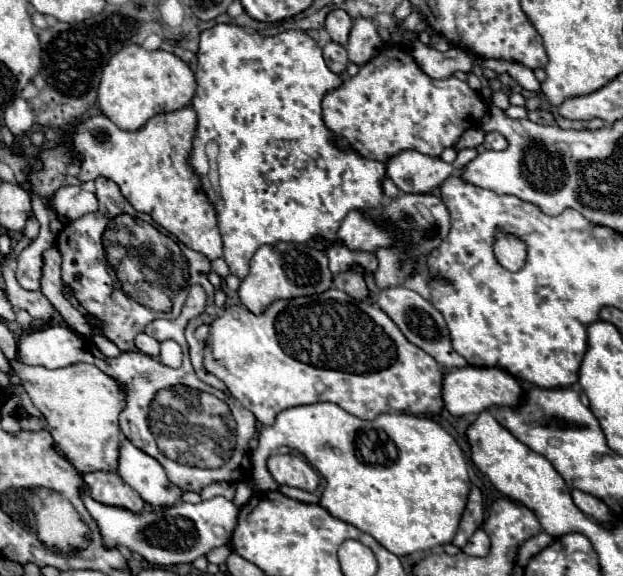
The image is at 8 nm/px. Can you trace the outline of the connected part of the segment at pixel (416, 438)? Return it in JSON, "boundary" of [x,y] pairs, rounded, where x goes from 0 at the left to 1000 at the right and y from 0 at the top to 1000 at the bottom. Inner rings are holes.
{"boundary":[[[531,698],[464,708],[445,722],[438,740],[419,747],[416,771],[403,785],[406,854],[446,851],[448,840],[429,814],[429,795],[432,785],[441,785],[448,774],[480,781],[493,802],[506,809],[525,833],[512,875],[525,882],[531,896],[567,910],[586,927],[596,927],[634,965],[653,965],[721,944],[737,917],[737,903],[756,847],[751,804],[737,771],[724,764],[724,757],[695,729],[660,719],[612,719],[602,729],[579,729]]]}

